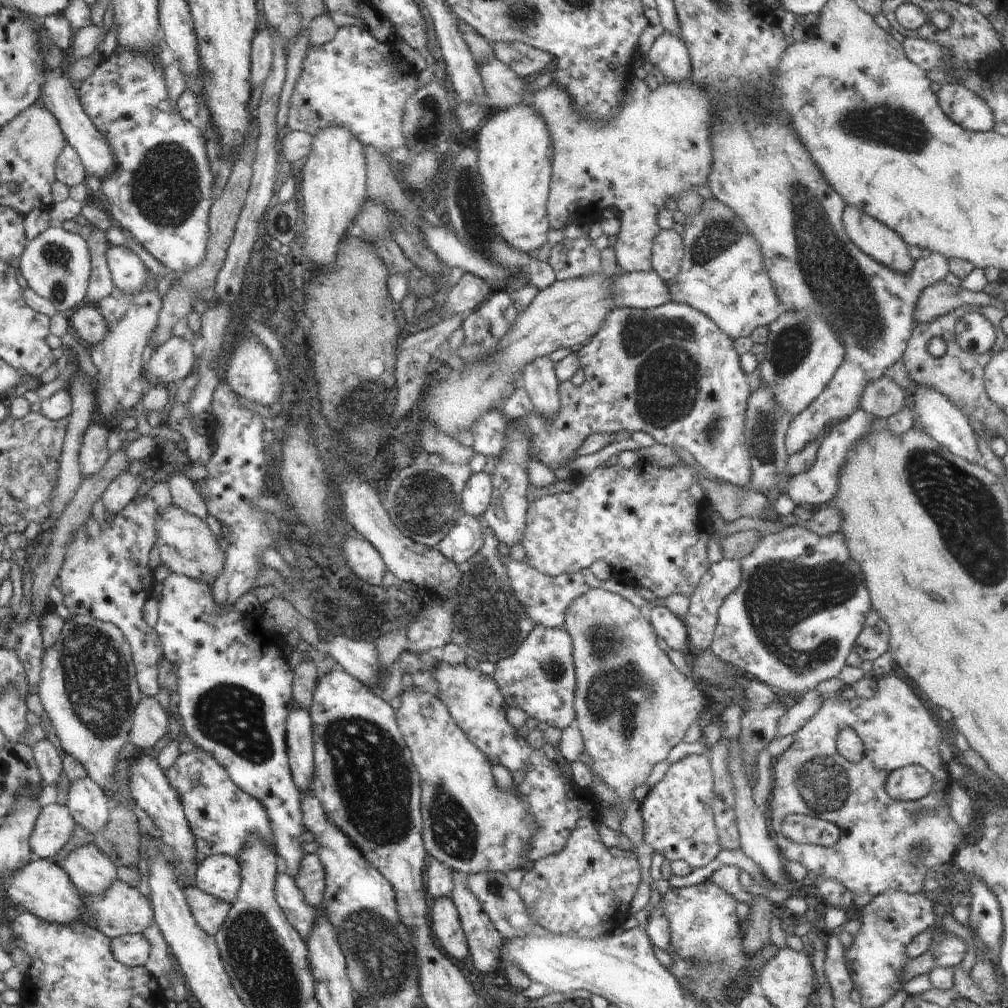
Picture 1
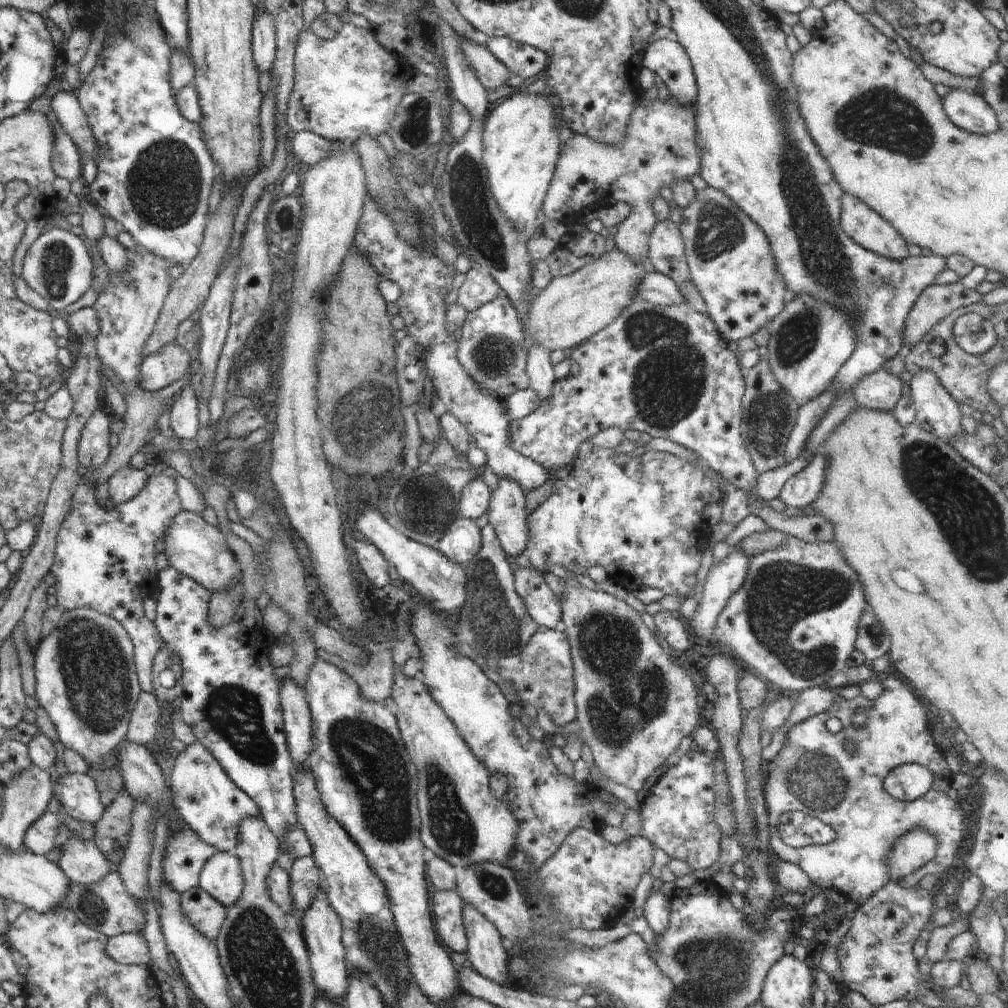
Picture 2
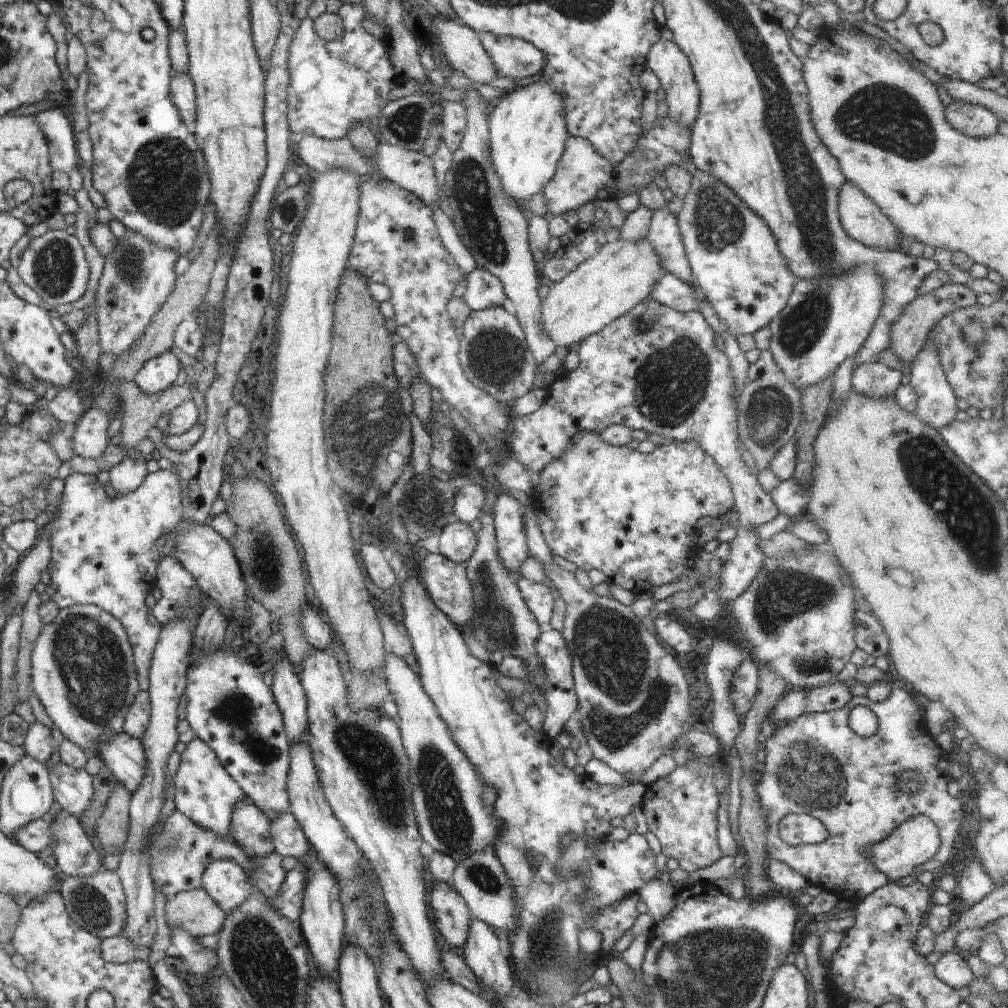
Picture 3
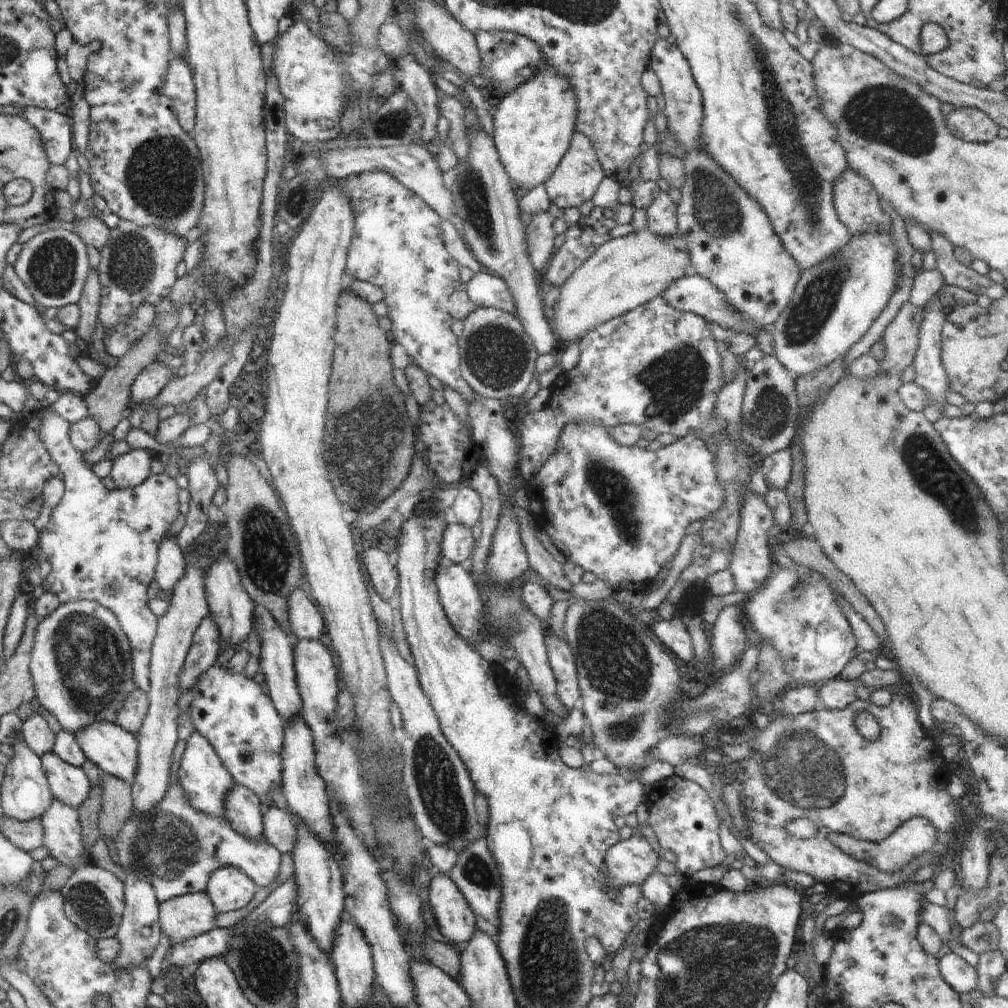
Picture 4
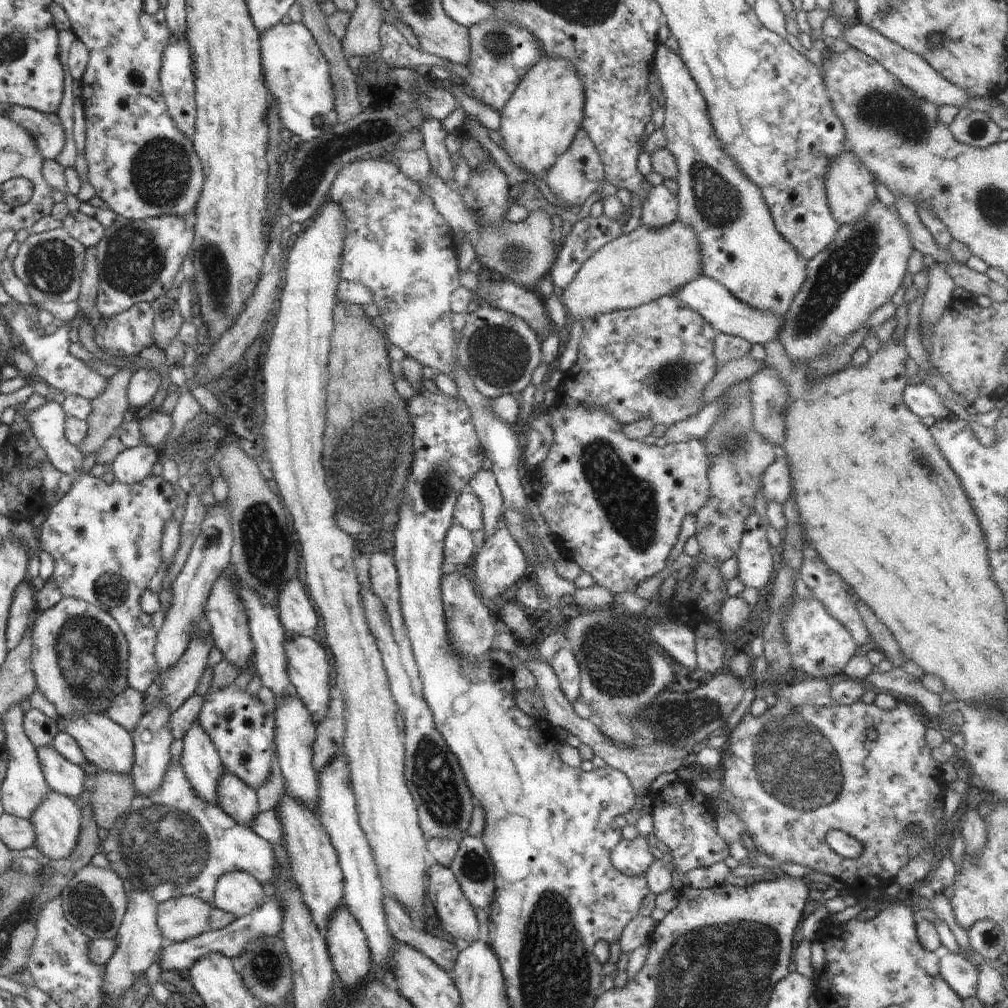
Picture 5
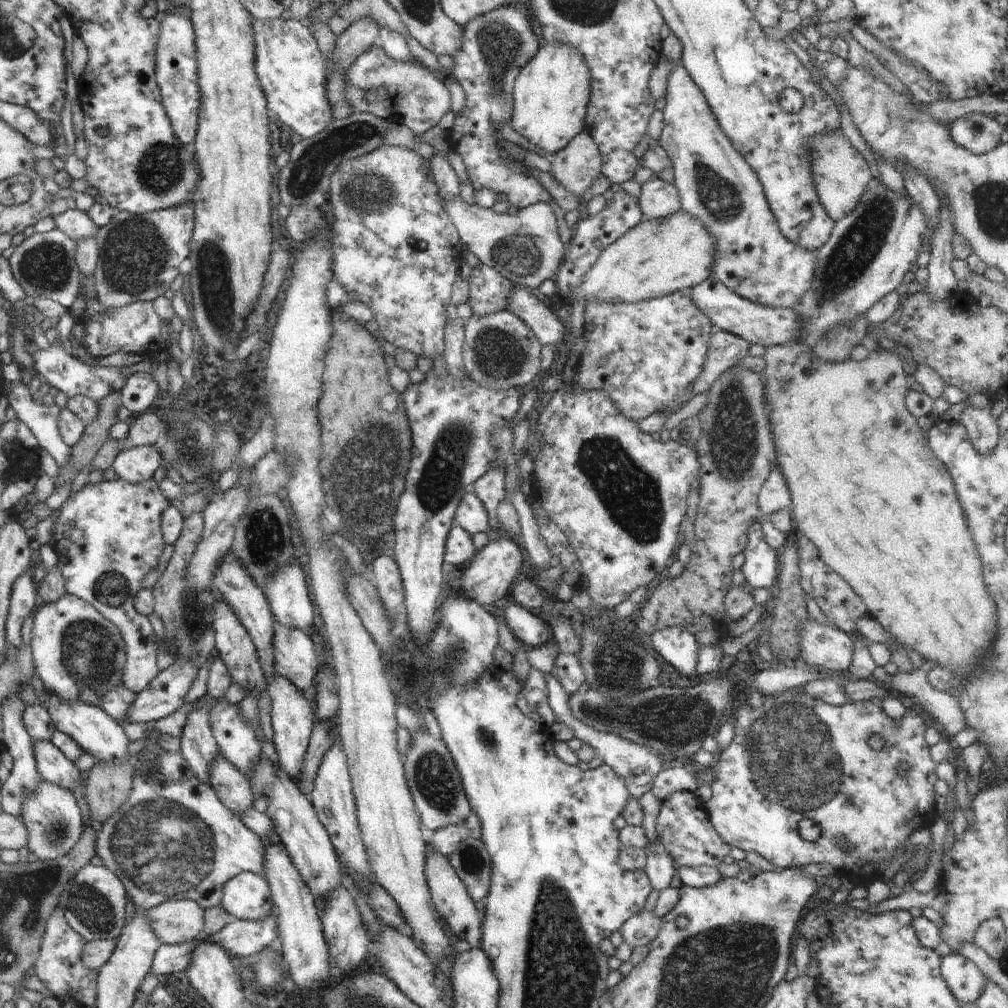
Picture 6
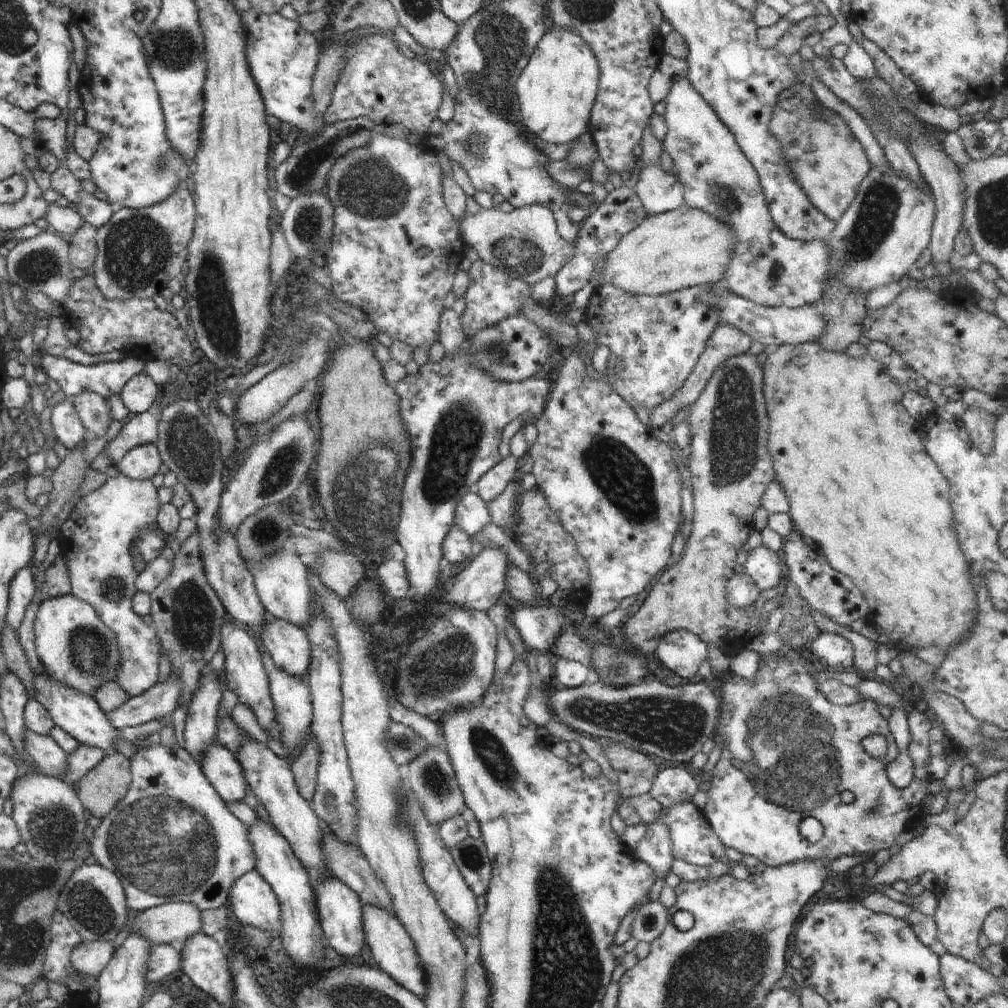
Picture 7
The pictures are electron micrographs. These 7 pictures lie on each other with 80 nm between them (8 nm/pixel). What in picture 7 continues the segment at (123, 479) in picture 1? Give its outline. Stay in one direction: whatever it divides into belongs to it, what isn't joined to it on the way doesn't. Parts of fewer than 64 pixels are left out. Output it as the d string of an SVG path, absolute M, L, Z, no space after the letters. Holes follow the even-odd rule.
M148 443L129 450L119 462L118 468L131 479L143 481L156 476L161 464L156 445Z

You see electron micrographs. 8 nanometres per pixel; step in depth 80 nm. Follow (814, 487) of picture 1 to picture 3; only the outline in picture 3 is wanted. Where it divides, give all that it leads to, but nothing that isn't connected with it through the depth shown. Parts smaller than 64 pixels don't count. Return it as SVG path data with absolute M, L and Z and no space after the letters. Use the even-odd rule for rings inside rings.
M790 478L777 484L769 495L779 514L784 514L788 520L793 520L802 517L802 510L806 510L810 486L811 482L800 485Z

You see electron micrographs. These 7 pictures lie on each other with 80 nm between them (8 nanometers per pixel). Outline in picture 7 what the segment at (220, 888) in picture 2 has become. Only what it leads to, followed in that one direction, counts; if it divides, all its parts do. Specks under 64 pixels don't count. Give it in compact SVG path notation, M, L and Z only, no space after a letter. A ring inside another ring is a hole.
M255 870L243 874L233 882L226 905L229 904L242 924L252 925L261 931L268 931L274 936L280 934L282 919L279 900L272 887Z

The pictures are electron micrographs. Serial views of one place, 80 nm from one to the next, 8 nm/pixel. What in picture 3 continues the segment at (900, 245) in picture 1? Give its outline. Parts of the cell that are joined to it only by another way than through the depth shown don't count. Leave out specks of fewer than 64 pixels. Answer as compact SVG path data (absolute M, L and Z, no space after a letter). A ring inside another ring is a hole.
M844 181L838 193L838 212L844 230L856 242L873 249L898 250L897 226L850 181Z

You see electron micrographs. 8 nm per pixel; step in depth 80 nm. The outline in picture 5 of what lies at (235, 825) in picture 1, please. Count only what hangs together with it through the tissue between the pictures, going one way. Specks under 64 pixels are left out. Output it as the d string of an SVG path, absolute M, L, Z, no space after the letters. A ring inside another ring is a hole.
M197 719L182 740L180 762L191 787L203 801L216 805L217 784L226 770L214 743Z

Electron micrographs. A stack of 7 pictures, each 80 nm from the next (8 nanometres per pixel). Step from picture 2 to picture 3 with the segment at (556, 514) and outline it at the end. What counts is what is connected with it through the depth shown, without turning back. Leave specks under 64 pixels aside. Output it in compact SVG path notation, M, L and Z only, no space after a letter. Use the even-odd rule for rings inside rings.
M592 431L578 433L577 436L574 436L572 444L565 450L565 453L560 455L560 458L551 460L547 465L544 465L544 468L539 472L538 484L526 496L526 499L532 502L531 507L538 514L538 526L542 531L548 548L554 554L561 556L564 560L569 560L572 564L576 564L579 569L600 571L607 576L608 582L612 581L618 584L618 586L630 590L630 592L633 591L634 587L641 591L651 586L674 582L684 572L686 567L693 566L692 560L695 558L695 554L702 550L702 548L696 548L693 552L689 552L688 550L690 535L698 530L696 528L696 522L700 518L704 518L704 516L720 517L734 506L733 494L729 488L728 479L722 474L722 471L712 458L698 446L697 442L668 441L650 453L642 453L640 451L630 450L626 446L612 446L604 442L599 433Z

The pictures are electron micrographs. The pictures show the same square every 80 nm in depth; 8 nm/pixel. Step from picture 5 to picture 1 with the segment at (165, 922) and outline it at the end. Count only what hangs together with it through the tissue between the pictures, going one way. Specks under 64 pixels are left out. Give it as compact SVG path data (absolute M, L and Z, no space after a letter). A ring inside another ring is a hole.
M196 886L186 887L183 891L190 912L196 919L198 926L205 930L206 934L214 936L224 924L231 904L202 892Z

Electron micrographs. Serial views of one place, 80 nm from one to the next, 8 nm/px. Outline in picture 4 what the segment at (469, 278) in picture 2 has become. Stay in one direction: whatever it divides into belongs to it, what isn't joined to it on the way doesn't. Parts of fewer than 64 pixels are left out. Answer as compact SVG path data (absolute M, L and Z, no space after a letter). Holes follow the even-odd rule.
M482 269L467 282L465 293L477 306L492 307L504 312L516 312L514 295L502 278L488 270Z

